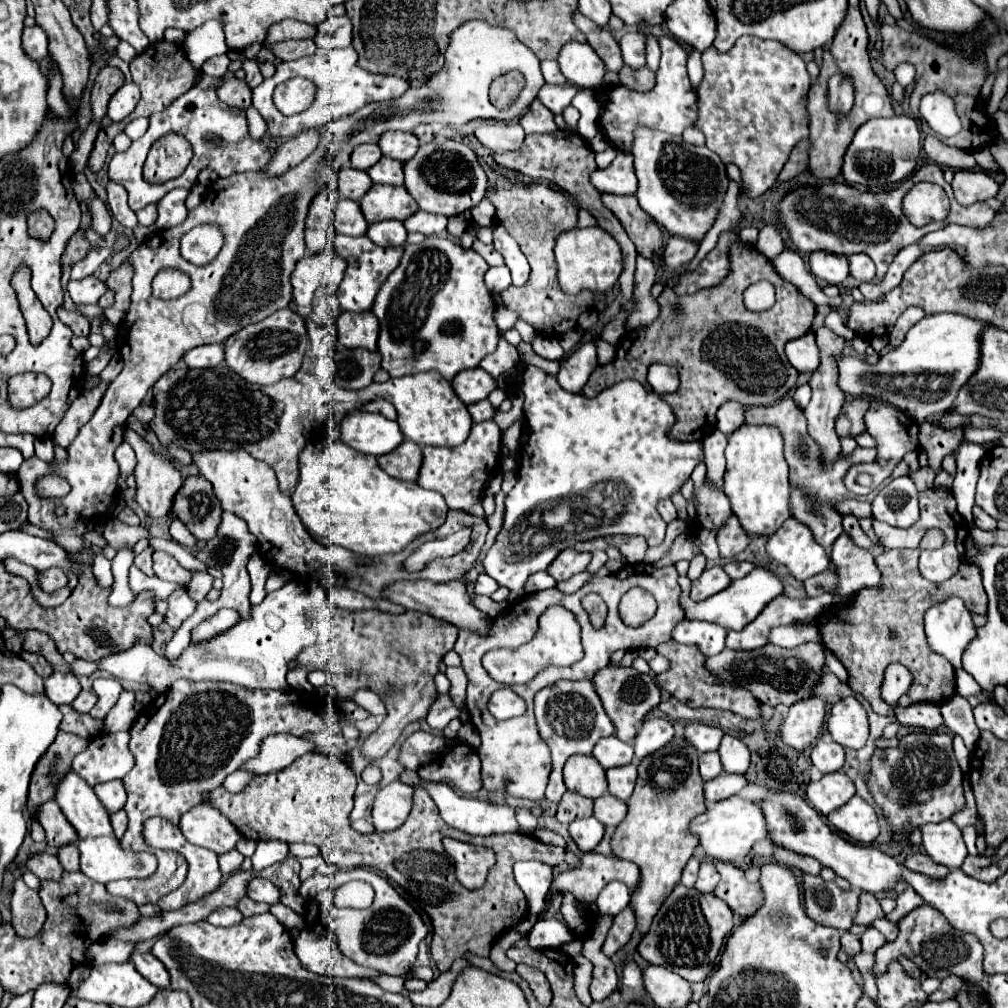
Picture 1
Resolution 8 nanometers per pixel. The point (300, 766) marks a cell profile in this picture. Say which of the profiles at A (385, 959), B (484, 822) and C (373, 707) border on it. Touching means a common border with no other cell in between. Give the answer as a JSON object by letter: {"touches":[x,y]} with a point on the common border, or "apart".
{"A":{"touches":[367,867]},"B":{"touches":[465,830]},"C":"apart"}

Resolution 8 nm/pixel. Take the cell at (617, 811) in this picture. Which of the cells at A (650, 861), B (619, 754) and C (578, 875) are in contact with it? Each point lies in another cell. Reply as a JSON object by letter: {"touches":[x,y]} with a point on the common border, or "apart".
{"A":{"touches":[625,816]},"B":"apart","C":"apart"}

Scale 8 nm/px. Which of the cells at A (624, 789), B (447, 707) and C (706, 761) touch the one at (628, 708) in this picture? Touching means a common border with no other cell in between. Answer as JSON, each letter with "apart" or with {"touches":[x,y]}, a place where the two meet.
{"A":"apart","B":"apart","C":"apart"}

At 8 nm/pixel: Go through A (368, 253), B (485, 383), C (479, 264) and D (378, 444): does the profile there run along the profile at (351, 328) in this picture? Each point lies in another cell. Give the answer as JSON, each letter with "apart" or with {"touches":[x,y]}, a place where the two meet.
{"A":{"touches":[356,312]},"B":"apart","C":{"touches":[379,327]},"D":"apart"}

